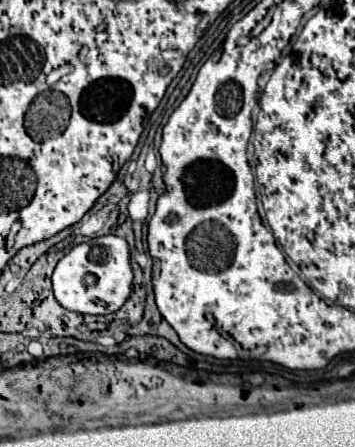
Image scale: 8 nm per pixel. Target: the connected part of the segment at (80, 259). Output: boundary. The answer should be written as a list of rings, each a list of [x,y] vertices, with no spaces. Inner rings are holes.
[[[98,236],[90,242],[74,246],[66,252],[54,274],[52,288],[56,300],[66,308],[80,314],[112,314],[124,306],[130,296],[132,266],[128,244],[120,236]]]

